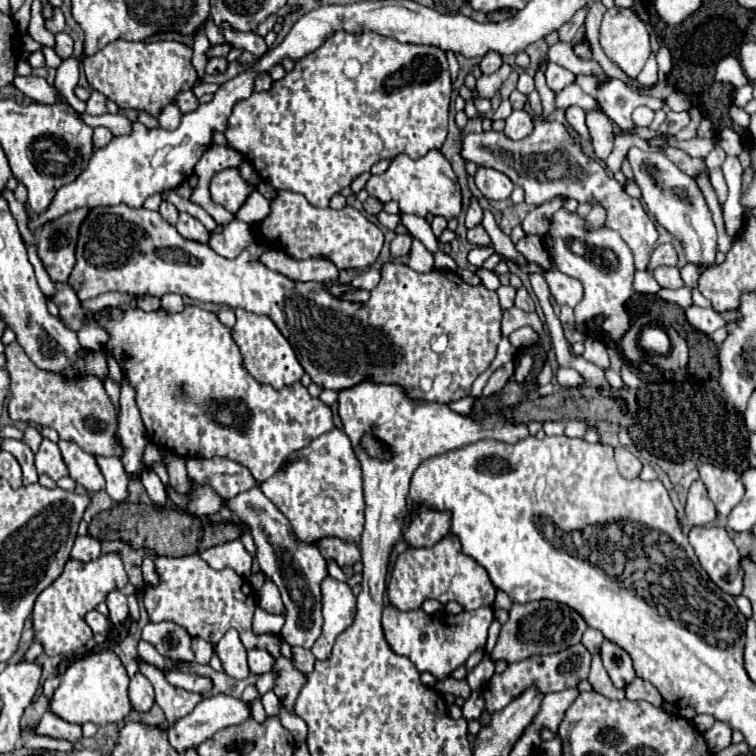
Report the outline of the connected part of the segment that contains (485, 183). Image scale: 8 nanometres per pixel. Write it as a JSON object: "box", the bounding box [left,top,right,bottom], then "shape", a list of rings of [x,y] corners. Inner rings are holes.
{"box":[475,166,513,200],"shape":[[[485,166],[477,170],[475,186],[487,200],[507,200],[513,192],[513,182],[503,172]]]}

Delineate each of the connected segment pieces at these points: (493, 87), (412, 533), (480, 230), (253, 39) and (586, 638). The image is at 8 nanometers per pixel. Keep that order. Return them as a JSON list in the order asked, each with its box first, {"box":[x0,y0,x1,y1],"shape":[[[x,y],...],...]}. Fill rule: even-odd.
[{"box":[477,64,511,98],"shape":[[[503,64],[495,74],[491,74],[491,76],[481,76],[479,80],[477,80],[477,90],[479,90],[479,94],[483,96],[483,98],[493,98],[493,94],[501,88],[501,84],[507,80],[507,76],[509,76],[509,72],[511,72],[511,66],[509,64]]]},{"box":[403,510,449,548],"shape":[[[421,510],[419,516],[411,520],[407,530],[403,532],[403,540],[413,548],[433,546],[449,534],[449,512],[437,510]]]},{"box":[467,226,491,246],"shape":[[[483,226],[471,228],[471,230],[467,232],[467,240],[469,240],[473,246],[489,246],[489,244],[491,244],[491,238],[489,238],[489,234],[485,232]]]},{"box":[221,28,267,56],"shape":[[[221,28],[221,34],[227,38],[227,42],[231,46],[247,50],[255,56],[263,56],[267,52],[267,44],[265,44],[263,36],[259,36],[255,32],[229,32],[229,28]]]},{"box":[583,628,603,652],"shape":[[[587,628],[585,634],[583,634],[583,646],[589,650],[589,652],[599,652],[601,648],[601,642],[603,642],[603,634],[595,628]]]}]

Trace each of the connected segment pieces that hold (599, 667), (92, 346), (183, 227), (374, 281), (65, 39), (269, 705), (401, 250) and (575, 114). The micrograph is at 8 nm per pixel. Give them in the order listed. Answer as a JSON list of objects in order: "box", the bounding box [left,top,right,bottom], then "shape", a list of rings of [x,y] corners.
[{"box":[589,654,625,700],"shape":[[[599,654],[593,656],[591,672],[589,672],[589,682],[591,682],[591,686],[593,686],[597,692],[601,692],[603,696],[607,696],[607,698],[611,698],[611,700],[623,700],[623,698],[625,698],[625,690],[613,686],[609,674],[605,672],[605,668],[603,668],[603,664],[601,664],[601,656],[599,656]]]},{"box":[77,326,109,350],"shape":[[[83,326],[79,332],[77,332],[79,340],[81,340],[81,346],[83,348],[89,348],[89,350],[101,350],[109,338],[109,334],[101,328],[101,326]]]},{"box":[175,212,209,244],"shape":[[[187,212],[179,214],[179,222],[177,222],[175,228],[183,238],[189,238],[189,240],[195,240],[195,242],[201,242],[201,244],[205,244],[209,240],[207,228],[195,216],[191,216]]]},{"box":[351,267,380,291],"shape":[[[371,267],[361,273],[358,272],[351,285],[360,290],[371,291],[377,286],[380,279],[380,271]]]},{"box":[57,32,73,60],"shape":[[[67,32],[57,34],[57,54],[65,60],[73,54],[73,38]]]},{"box":[261,690,279,716],"shape":[[[269,690],[267,694],[263,694],[263,696],[261,696],[261,702],[263,702],[265,712],[267,712],[269,716],[279,714],[279,698],[275,696],[275,692],[273,692],[273,690]]]},{"box":[391,234,411,258],"shape":[[[397,234],[391,242],[391,254],[393,258],[401,258],[401,256],[407,256],[409,250],[411,250],[411,234]]]},{"box":[565,106,591,142],"shape":[[[569,106],[567,112],[565,112],[565,118],[569,122],[569,126],[587,142],[591,142],[591,136],[589,136],[589,130],[587,130],[587,124],[585,124],[585,112],[579,108],[579,106]]]}]

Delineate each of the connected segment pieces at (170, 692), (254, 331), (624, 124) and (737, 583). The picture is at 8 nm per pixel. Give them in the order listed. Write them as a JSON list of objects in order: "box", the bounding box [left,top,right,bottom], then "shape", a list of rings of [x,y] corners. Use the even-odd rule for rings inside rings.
[{"box":[139,662,203,724],"shape":[[[141,662],[139,664],[139,672],[153,684],[155,688],[155,702],[163,708],[169,724],[173,724],[173,720],[177,718],[183,718],[187,716],[189,712],[193,712],[193,708],[203,700],[201,694],[195,694],[195,692],[187,692],[183,688],[175,688],[171,686],[163,672],[153,668],[151,664],[147,662]]]},{"box":[231,308,305,390],"shape":[[[237,308],[235,314],[237,314],[237,324],[231,332],[233,332],[235,344],[239,346],[239,350],[243,354],[243,364],[249,370],[249,374],[257,382],[271,384],[277,390],[301,380],[305,370],[301,368],[293,348],[285,340],[285,336],[281,336],[279,328],[267,316],[261,316],[261,314],[251,314],[251,312],[245,312],[241,308]]]},{"box":[575,74,665,128],"shape":[[[579,74],[575,78],[575,82],[583,88],[583,92],[587,92],[589,96],[593,96],[601,108],[605,110],[605,114],[615,120],[621,128],[633,128],[631,122],[631,112],[640,105],[647,105],[652,110],[662,109],[665,100],[654,97],[641,96],[637,92],[633,92],[631,88],[627,88],[625,82],[611,78],[609,82],[601,84],[595,76],[587,76],[587,74]]]},{"box":[689,528,743,596],"shape":[[[693,528],[689,532],[689,542],[699,558],[699,564],[709,574],[709,578],[727,594],[739,596],[743,592],[743,568],[741,554],[727,530],[723,528]]]}]

